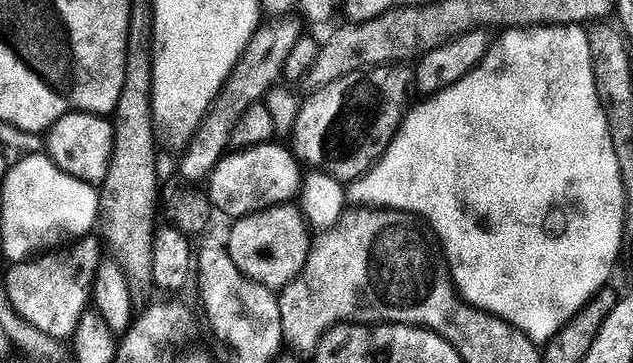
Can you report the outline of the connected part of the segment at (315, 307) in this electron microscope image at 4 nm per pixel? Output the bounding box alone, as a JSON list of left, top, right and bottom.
[279,211,443,347]

